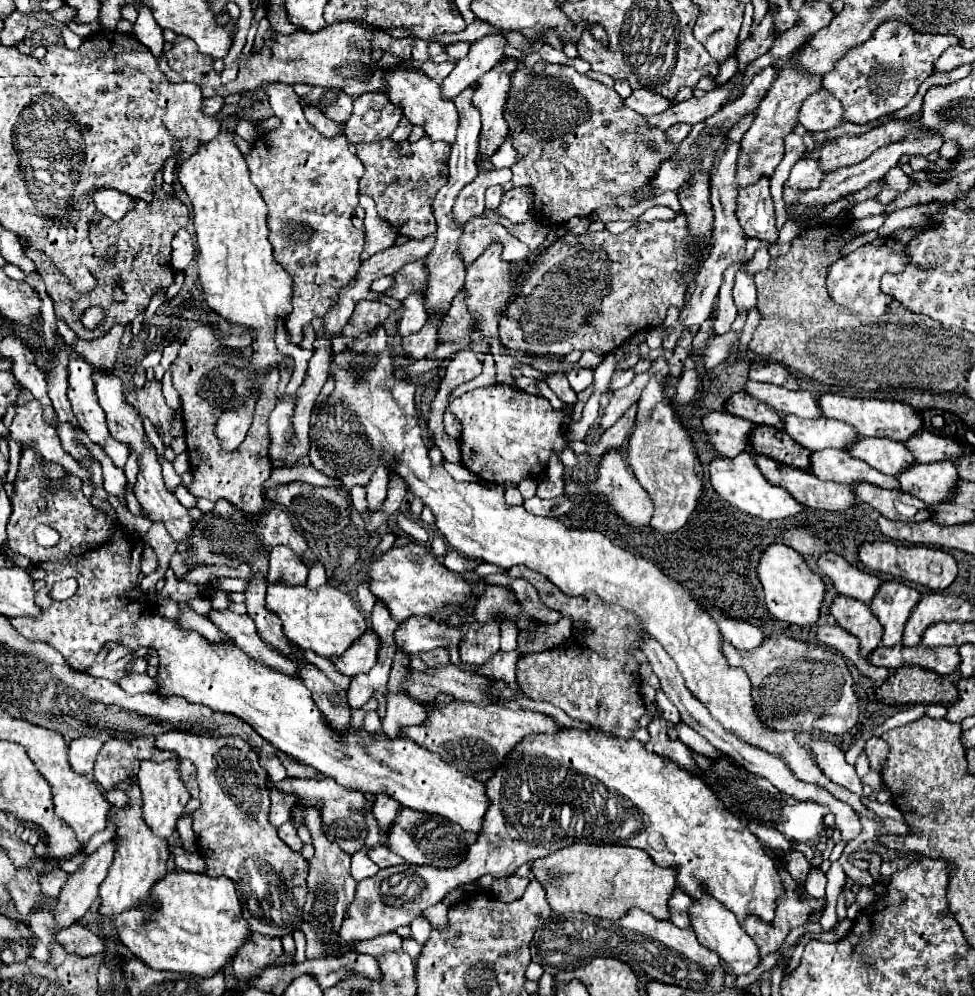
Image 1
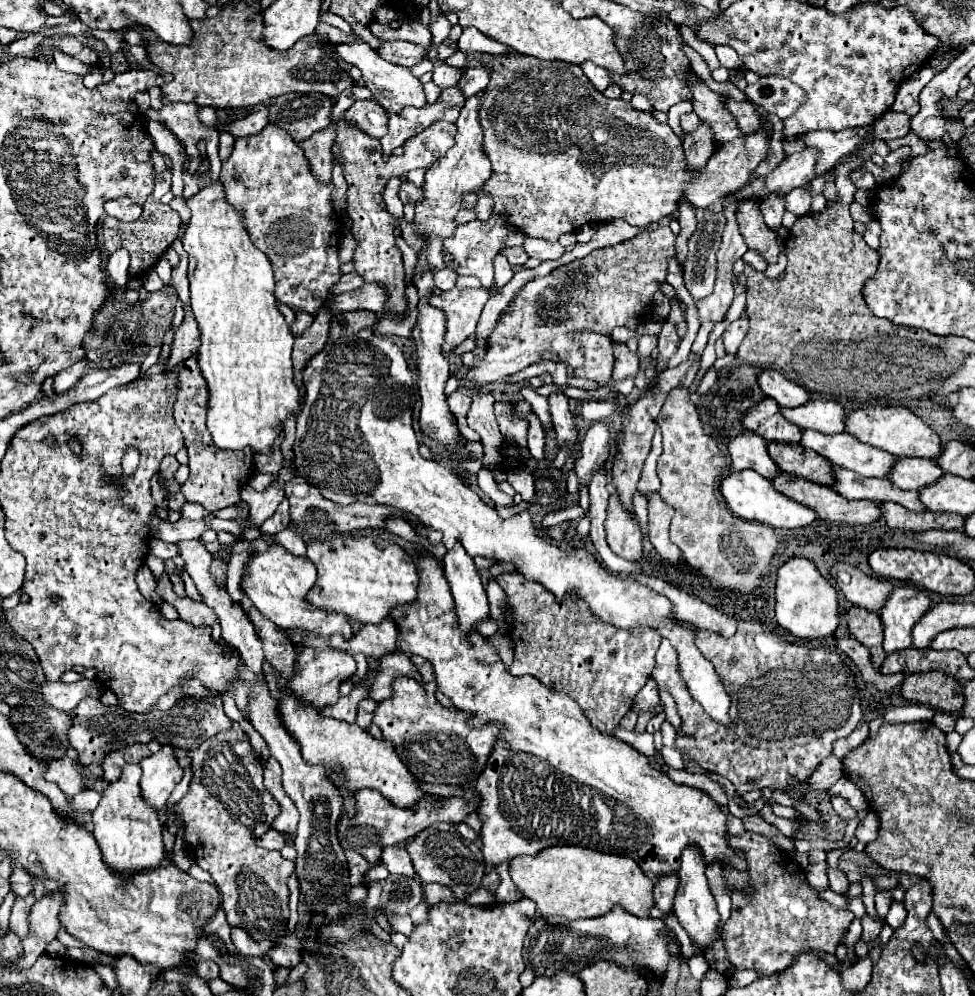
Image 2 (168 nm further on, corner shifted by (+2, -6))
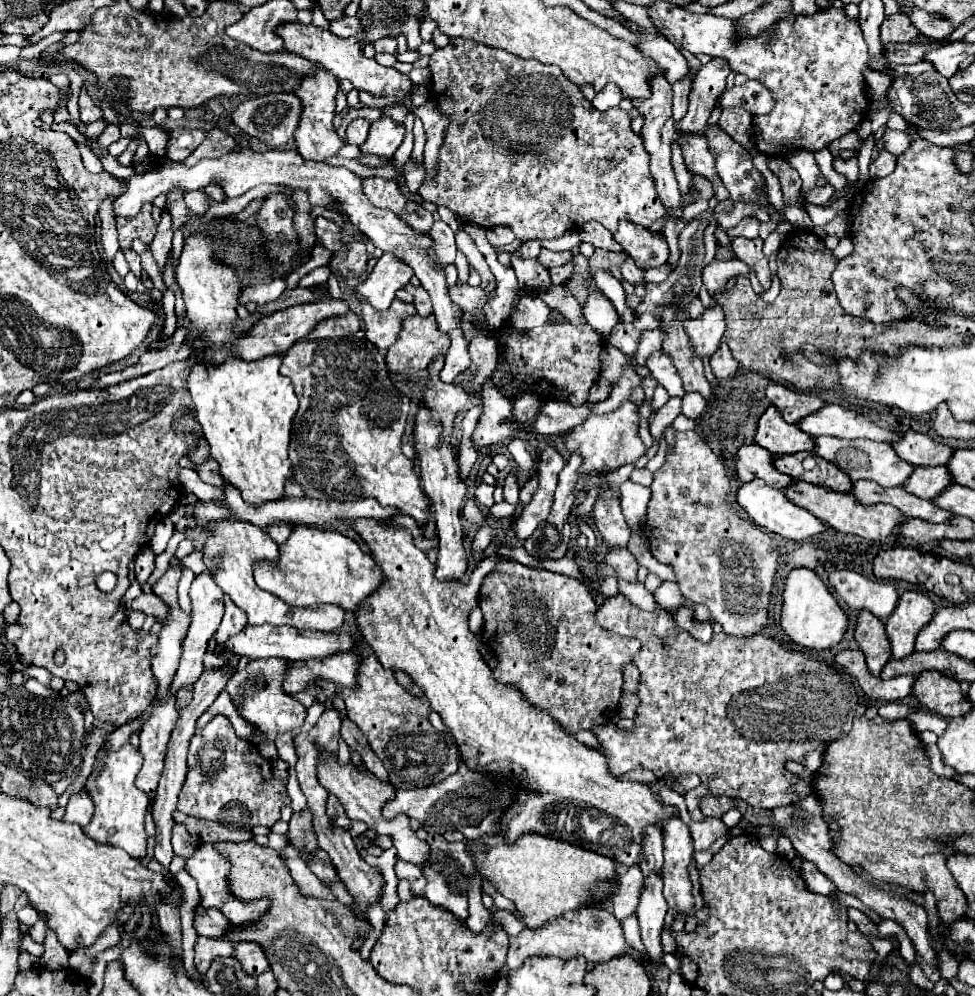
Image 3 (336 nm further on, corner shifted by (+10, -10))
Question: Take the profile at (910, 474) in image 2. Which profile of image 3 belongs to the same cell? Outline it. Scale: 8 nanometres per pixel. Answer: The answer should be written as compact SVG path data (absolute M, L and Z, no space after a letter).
M914 466L914 474L910 474L910 478L906 480L906 488L910 494L918 496L918 498L926 498L932 500L936 498L948 484L952 484L952 478L946 470L946 466Z

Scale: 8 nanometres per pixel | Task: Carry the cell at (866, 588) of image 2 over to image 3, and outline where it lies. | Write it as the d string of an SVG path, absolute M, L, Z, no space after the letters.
M836 570L830 574L830 584L852 610L866 608L880 620L886 620L896 608L898 594L890 582L870 580L852 570Z

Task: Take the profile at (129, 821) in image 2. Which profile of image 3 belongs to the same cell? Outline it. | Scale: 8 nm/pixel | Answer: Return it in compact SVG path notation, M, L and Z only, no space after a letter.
M126 744L124 748L110 752L108 756L100 756L96 760L96 766L102 768L102 772L88 782L88 792L94 800L94 816L90 824L84 828L84 834L96 840L98 844L118 846L126 850L132 858L144 858L146 856L146 830L144 830L144 816L150 806L150 798L140 792L134 786L134 778L138 770L142 768L142 756L140 752Z

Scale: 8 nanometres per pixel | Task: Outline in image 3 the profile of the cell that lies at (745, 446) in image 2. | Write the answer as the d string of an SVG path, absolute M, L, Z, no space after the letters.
M746 444L736 452L736 472L742 482L750 482L754 478L762 478L772 488L786 488L792 478L780 474L772 466L774 456L756 444Z

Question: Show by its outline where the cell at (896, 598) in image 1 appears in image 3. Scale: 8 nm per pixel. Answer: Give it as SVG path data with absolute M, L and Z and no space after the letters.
M904 592L894 612L886 620L886 634L892 646L892 658L904 658L914 652L914 638L934 616L934 602L920 592Z

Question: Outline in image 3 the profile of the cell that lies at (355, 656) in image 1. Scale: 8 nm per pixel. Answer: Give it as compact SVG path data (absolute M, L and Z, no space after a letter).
M286 658L250 660L248 666L242 672L238 672L236 676L232 676L228 682L228 692L234 700L234 706L238 708L238 702L240 702L240 716L266 734L265 751L259 751L259 753L271 763L279 758L274 738L278 734L302 728L302 724L306 720L306 706L292 694L284 692L284 688L282 688L282 682L284 682L286 670L290 670L290 664L294 664L294 662L290 662Z

